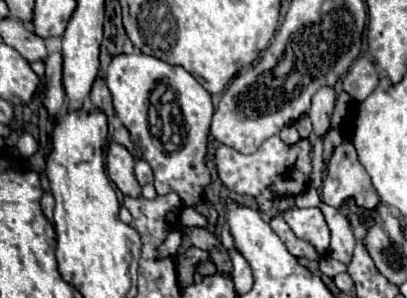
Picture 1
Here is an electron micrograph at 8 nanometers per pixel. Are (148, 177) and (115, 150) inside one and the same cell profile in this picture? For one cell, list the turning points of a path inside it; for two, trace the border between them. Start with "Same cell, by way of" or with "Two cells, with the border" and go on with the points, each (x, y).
Two cells, with the border (136, 158), (134, 171), (137, 180), (139, 181), (139, 184), (142, 186), (142, 188)

